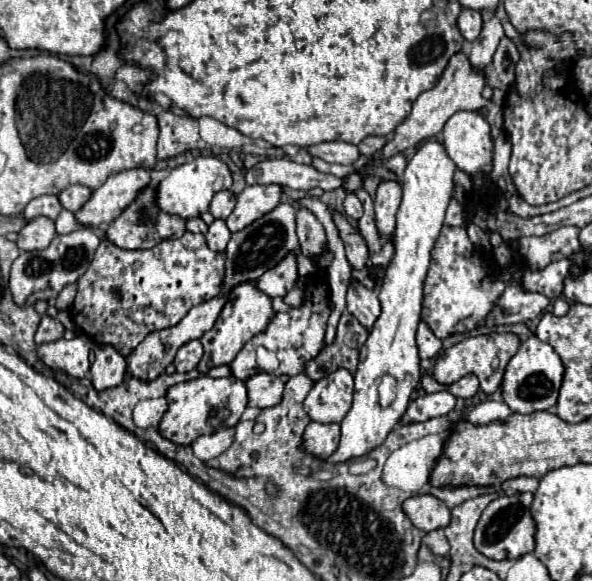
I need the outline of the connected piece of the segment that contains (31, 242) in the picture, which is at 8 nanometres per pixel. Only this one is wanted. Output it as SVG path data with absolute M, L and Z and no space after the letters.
M35 217L29 219L19 231L17 247L23 251L45 249L53 237L55 237L55 221L49 217Z

